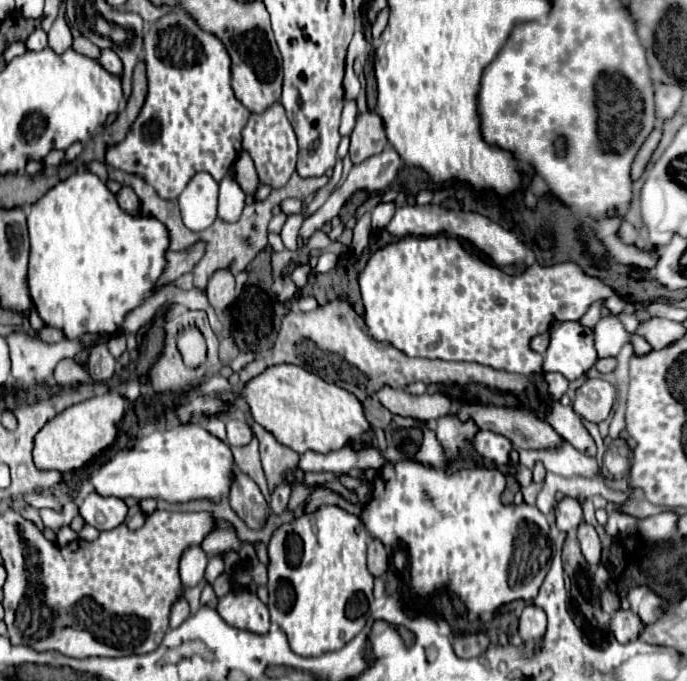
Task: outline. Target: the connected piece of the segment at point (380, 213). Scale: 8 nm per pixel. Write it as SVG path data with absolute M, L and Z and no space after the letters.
M381 202L381 204L377 204L373 214L371 214L373 230L383 230L391 222L393 214L395 214L395 202Z

